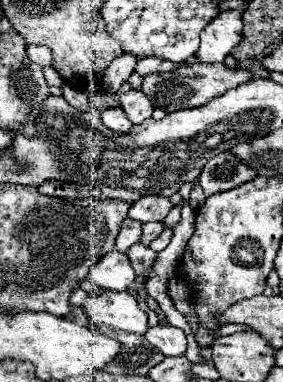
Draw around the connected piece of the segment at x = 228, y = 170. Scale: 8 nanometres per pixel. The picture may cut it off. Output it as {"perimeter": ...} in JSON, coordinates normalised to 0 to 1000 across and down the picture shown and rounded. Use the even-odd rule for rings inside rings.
{"perimeter":[[[781,398],[724,429],[703,461],[703,482],[724,497],[724,513],[753,513],[816,497],[845,482],[866,482],[901,461],[901,445],[852,429],[837,408],[823,408],[816,398]]]}

